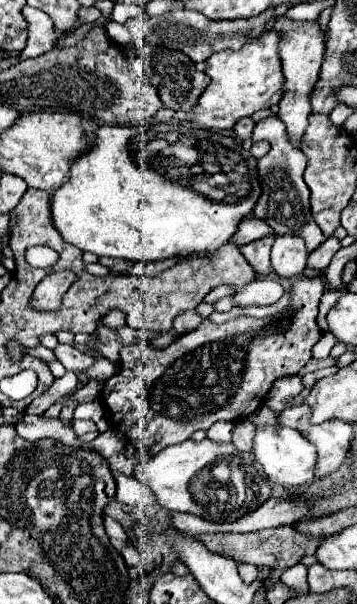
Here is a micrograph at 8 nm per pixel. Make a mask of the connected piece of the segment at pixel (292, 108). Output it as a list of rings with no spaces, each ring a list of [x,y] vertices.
[[[278,18],[274,28],[278,34],[282,34],[280,58],[282,58],[282,72],[286,78],[286,88],[284,88],[282,100],[278,102],[278,108],[280,108],[278,118],[286,124],[286,134],[290,144],[300,148],[300,140],[308,126],[308,116],[312,114],[310,96],[312,96],[314,84],[318,82],[320,64],[324,58],[324,36],[318,22],[294,22],[290,18]]]

